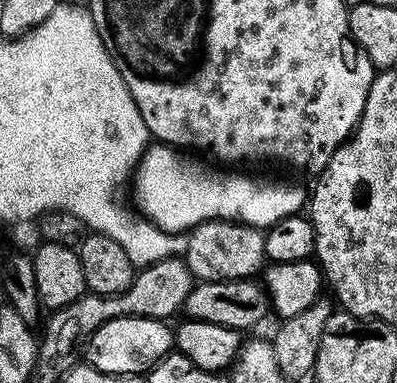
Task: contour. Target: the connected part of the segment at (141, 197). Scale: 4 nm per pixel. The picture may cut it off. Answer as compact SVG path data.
M158 142L152 143L139 159L139 166L133 173L134 207L164 233L183 234L206 220L238 220L241 224L266 230L286 216L296 215L302 204L304 207L305 192L295 184L254 180L251 176L242 176L239 173L242 171L210 168L199 160L202 159Z

